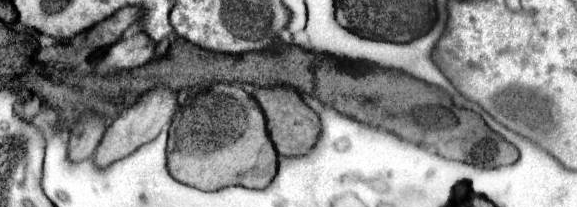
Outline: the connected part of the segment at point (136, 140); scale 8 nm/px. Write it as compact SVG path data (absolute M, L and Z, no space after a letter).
M166 87L148 91L136 105L132 105L130 109L120 113L120 117L116 117L114 123L106 129L98 149L94 153L96 167L104 169L104 167L112 165L112 161L120 161L120 157L128 157L128 153L134 153L140 145L154 141L156 135L162 131L162 127L172 121L174 111L176 111L176 93L168 91Z

